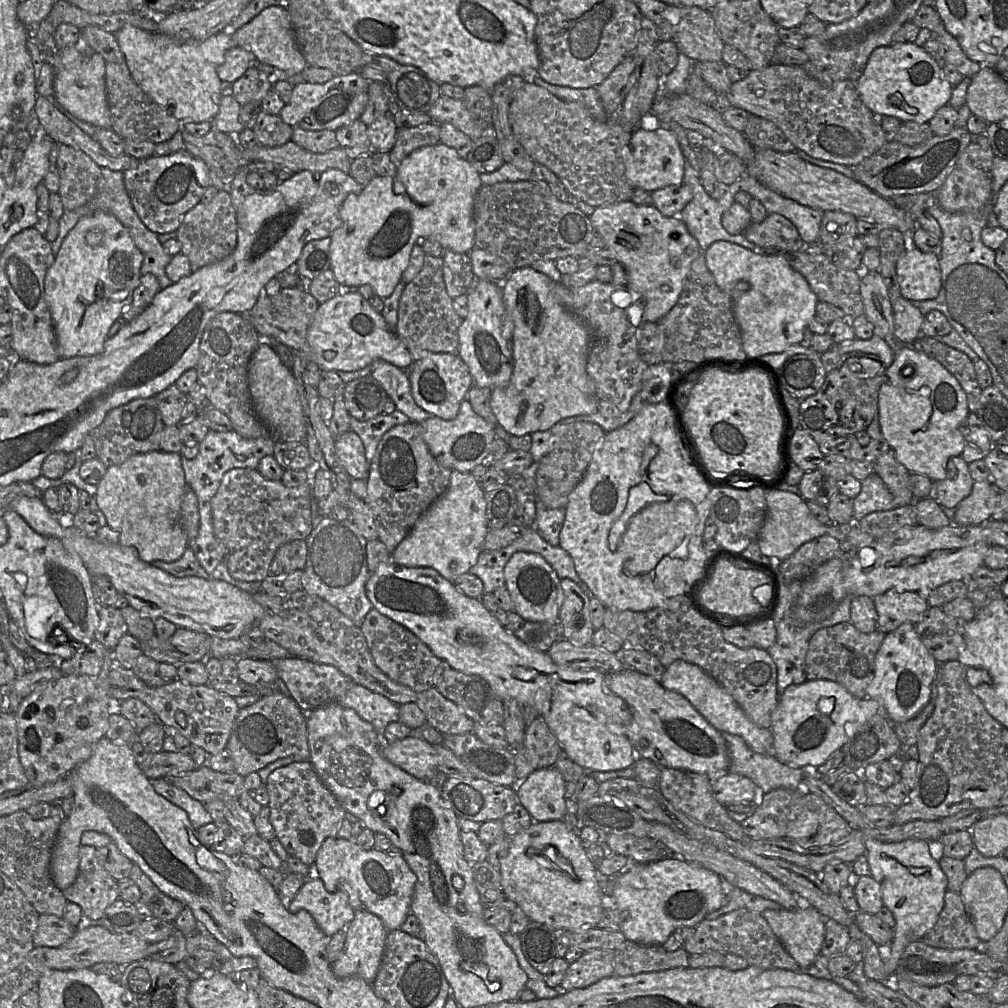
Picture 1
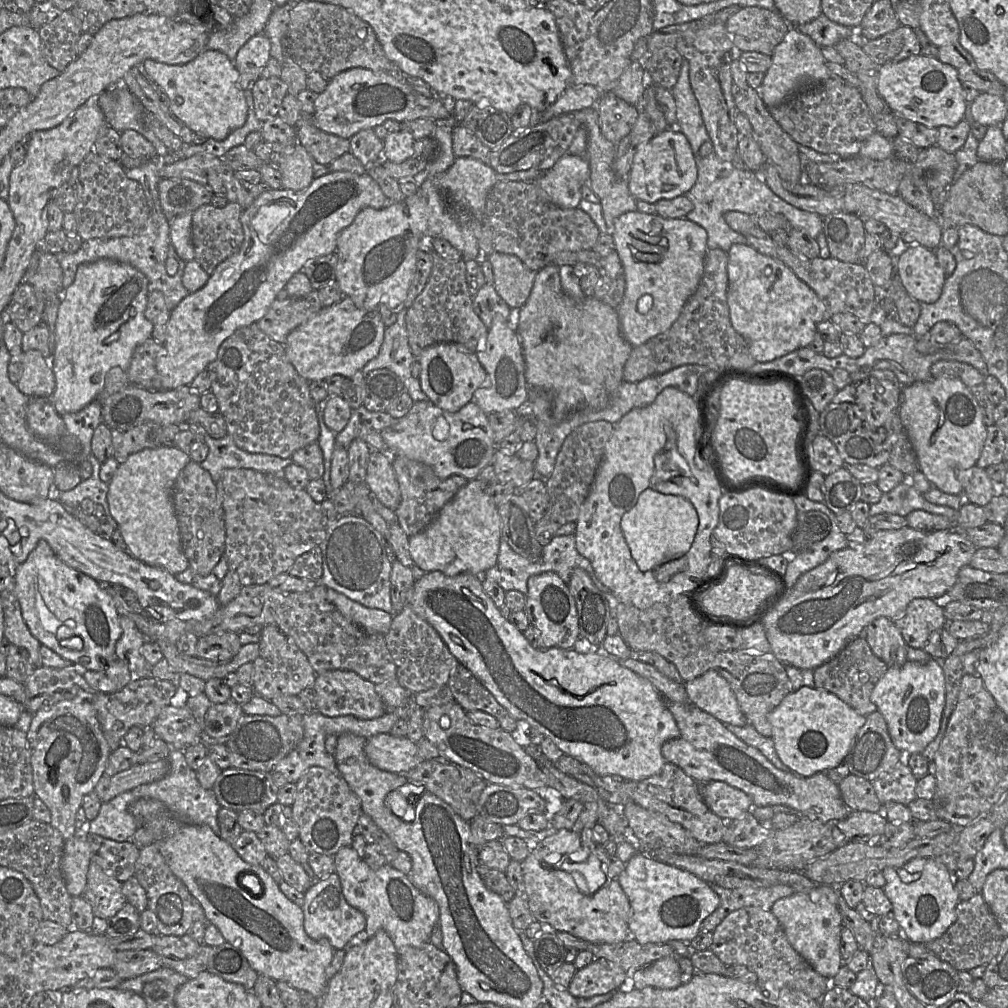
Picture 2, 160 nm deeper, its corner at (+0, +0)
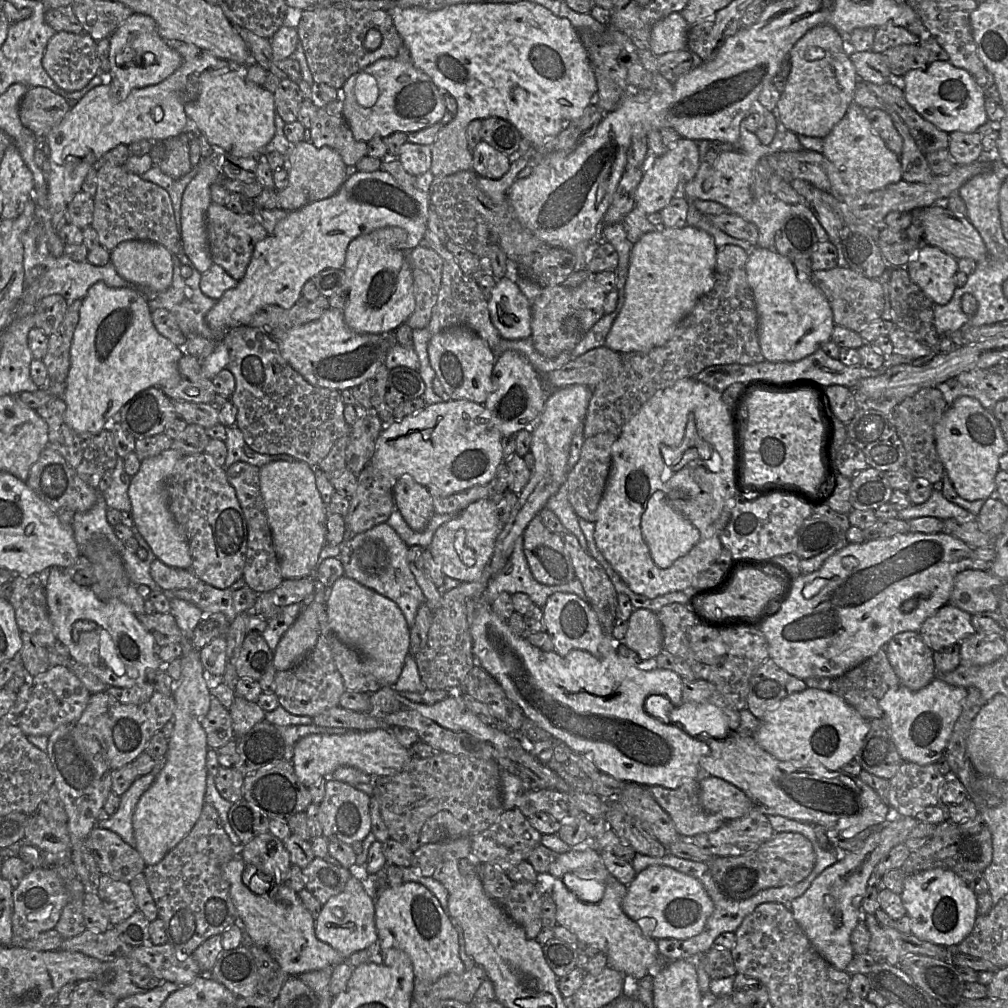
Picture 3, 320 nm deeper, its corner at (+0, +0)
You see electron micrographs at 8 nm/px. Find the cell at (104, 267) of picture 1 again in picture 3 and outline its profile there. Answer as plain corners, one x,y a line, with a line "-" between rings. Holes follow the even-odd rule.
101,281
95,283
89,288
87,295
81,300
79,321
74,331
71,344
70,368
62,394
62,398
66,404
64,419
67,425
73,430
83,433
99,433
104,429
111,430
112,426
118,423
118,413
135,394
151,387
161,389
172,388
179,383
181,376
178,369
178,363
184,354
185,351
181,347
174,345
170,340
158,332
152,322
151,310
148,301
141,293
131,288
113,288

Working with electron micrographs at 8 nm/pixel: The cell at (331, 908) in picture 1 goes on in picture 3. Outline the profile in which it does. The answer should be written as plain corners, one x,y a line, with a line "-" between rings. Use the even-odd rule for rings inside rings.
352,876
344,890
322,906
315,919
315,935
344,958
374,944
378,939
375,926
375,895
368,894
361,882

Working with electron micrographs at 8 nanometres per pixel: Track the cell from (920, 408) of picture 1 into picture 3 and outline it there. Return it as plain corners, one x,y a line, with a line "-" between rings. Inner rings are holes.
959,397
935,425
934,435
937,454
957,494
968,501
997,498
995,476
1006,439
992,413
972,397

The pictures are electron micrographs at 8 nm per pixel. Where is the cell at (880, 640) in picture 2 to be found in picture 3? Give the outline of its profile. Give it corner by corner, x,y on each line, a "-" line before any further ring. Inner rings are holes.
919,632
898,633
884,649
901,685
910,690
918,691
937,677
934,651

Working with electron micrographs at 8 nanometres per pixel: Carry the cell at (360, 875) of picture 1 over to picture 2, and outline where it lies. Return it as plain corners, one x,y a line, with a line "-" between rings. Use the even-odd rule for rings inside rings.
351,846
340,848
334,855
334,862
347,903
362,912
366,919
365,929
351,939
345,951
368,940
380,929
389,934
397,950
404,946
420,947
430,942
432,931
438,925
438,906
407,875
391,864
379,869
370,868

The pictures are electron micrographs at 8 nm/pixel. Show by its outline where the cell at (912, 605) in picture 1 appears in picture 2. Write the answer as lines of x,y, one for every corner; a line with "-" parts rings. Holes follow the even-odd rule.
916,598
893,620
908,646
923,649
933,631
946,627
942,605
941,600

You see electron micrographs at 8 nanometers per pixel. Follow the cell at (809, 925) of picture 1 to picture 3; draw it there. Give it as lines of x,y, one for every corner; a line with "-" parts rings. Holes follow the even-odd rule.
893,816
892,819
874,829
859,849
847,852
841,860
823,870
809,888
791,902
791,913
814,949
836,969
845,971
853,959
851,933
858,921
862,919
861,903
868,885
873,885
872,873
875,867
894,846
904,843
908,834
919,823
923,822
919,822
913,816

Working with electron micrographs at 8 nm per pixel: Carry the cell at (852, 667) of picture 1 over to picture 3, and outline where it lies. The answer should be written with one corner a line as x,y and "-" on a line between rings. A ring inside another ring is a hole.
883,647
875,655
868,658
860,665
831,679
829,691
840,696
863,718
872,720
883,717
883,711
879,707
879,700
890,688
896,687
900,684
900,680
893,670

